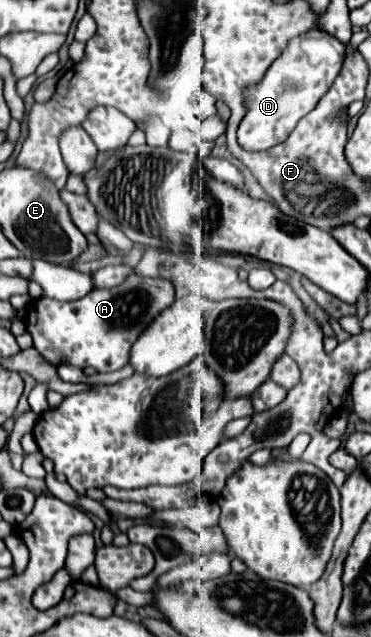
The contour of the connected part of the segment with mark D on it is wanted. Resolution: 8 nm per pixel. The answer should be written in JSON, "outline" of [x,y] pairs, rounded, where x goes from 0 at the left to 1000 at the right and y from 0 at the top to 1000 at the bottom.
{"outline":[[[846,42],[830,52],[782,61],[771,77],[760,80],[760,86],[722,105],[712,127],[668,146],[668,177],[647,190],[647,199],[642,199],[647,231],[663,237],[712,237],[712,234],[728,234],[728,231],[760,224],[792,206],[798,193],[819,181],[830,181],[857,165],[857,159],[884,146],[884,140],[895,137],[900,124],[911,121],[911,115],[922,108],[927,89],[933,89],[933,74],[906,58],[868,49],[863,42]]]}

